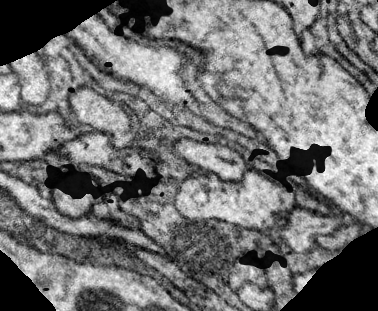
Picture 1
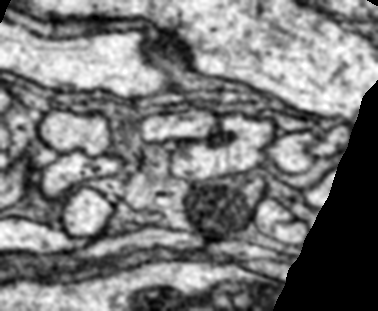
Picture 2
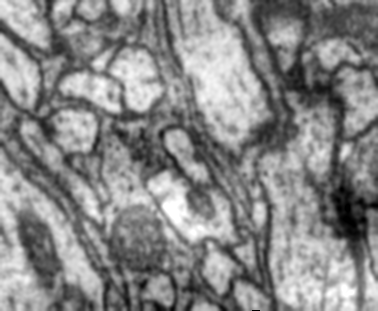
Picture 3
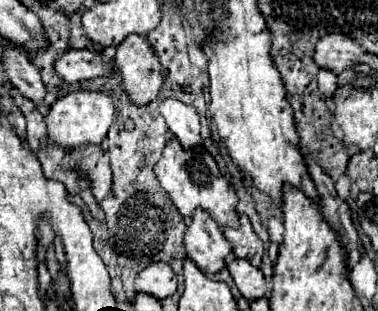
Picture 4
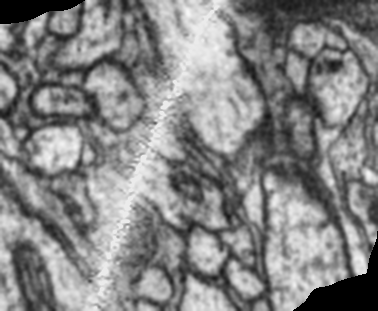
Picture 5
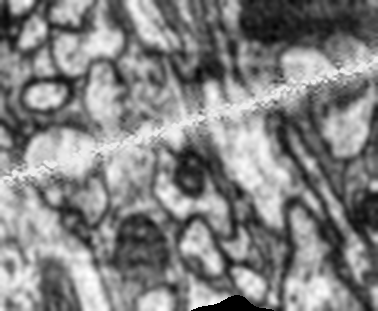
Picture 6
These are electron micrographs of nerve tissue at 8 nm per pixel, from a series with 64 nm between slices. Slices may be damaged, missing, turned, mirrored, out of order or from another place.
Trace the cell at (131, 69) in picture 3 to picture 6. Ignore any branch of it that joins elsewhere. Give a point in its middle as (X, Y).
(105, 95)

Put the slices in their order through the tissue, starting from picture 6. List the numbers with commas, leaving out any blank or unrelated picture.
6, 4, 5, 3, 2, 1

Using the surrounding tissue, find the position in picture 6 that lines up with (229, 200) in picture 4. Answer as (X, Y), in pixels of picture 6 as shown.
(228, 211)

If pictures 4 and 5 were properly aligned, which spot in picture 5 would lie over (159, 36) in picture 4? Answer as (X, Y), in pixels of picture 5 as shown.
(119, 65)

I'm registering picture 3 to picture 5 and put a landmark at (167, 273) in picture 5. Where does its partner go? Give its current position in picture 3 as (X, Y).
(171, 283)

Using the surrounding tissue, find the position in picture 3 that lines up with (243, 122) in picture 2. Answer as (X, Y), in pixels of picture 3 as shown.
(230, 218)

